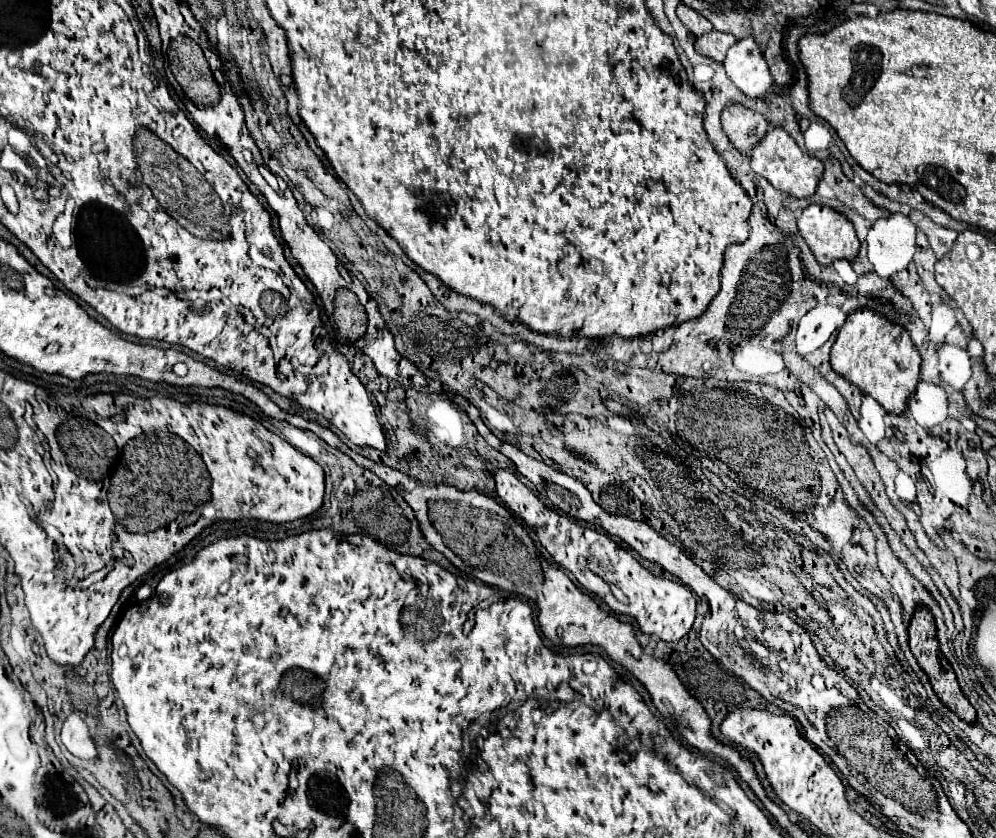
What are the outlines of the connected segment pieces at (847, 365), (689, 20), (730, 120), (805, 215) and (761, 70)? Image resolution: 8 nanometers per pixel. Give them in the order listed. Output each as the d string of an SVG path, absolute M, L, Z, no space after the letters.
M856 309L838 331L830 363L840 375L858 385L864 393L872 395L888 413L898 415L906 409L906 399L920 381L922 357L902 325L892 323L878 311Z
M680 3L676 11L678 11L680 21L682 21L682 23L690 29L690 33L694 33L694 35L702 35L702 33L706 33L706 31L714 29L714 27L712 27L712 23L710 23L708 19L704 19L700 13L696 13L694 9L686 7L684 3Z
M732 103L722 111L722 127L728 133L734 147L750 153L754 143L768 131L768 121L762 113L752 111L744 105Z
M808 205L798 217L798 229L822 265L834 259L852 261L858 255L860 241L854 225L828 205Z
M754 37L736 41L728 49L724 69L734 85L748 97L762 97L774 85L770 67Z

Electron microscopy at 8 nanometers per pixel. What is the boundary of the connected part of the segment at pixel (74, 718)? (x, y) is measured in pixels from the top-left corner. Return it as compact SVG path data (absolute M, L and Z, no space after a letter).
M68 715L62 725L62 743L66 749L86 761L98 759L98 747L90 735L88 725L78 715Z

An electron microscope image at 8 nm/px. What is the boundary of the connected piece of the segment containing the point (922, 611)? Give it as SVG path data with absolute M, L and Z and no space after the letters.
M918 605L918 609L914 611L912 619L910 619L910 625L908 625L908 643L910 643L910 651L912 655L916 657L918 665L924 669L924 673L928 675L936 695L940 697L940 701L952 709L954 713L958 713L958 717L966 719L966 721L976 721L976 711L974 707L970 705L970 701L964 697L964 693L960 691L958 687L958 681L956 681L956 673L952 669L952 665L948 663L948 659L942 655L940 651L940 645L938 645L938 639L936 639L936 623L934 623L934 617L932 613L928 611L926 605Z

